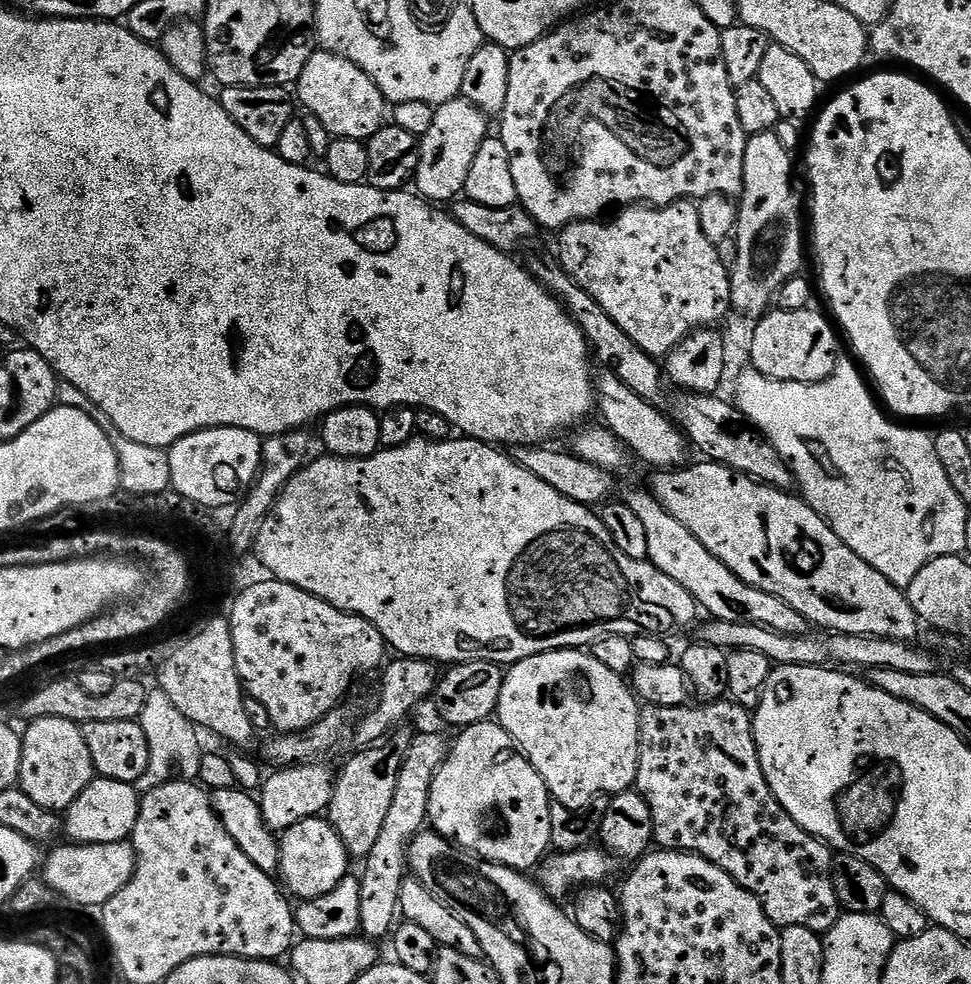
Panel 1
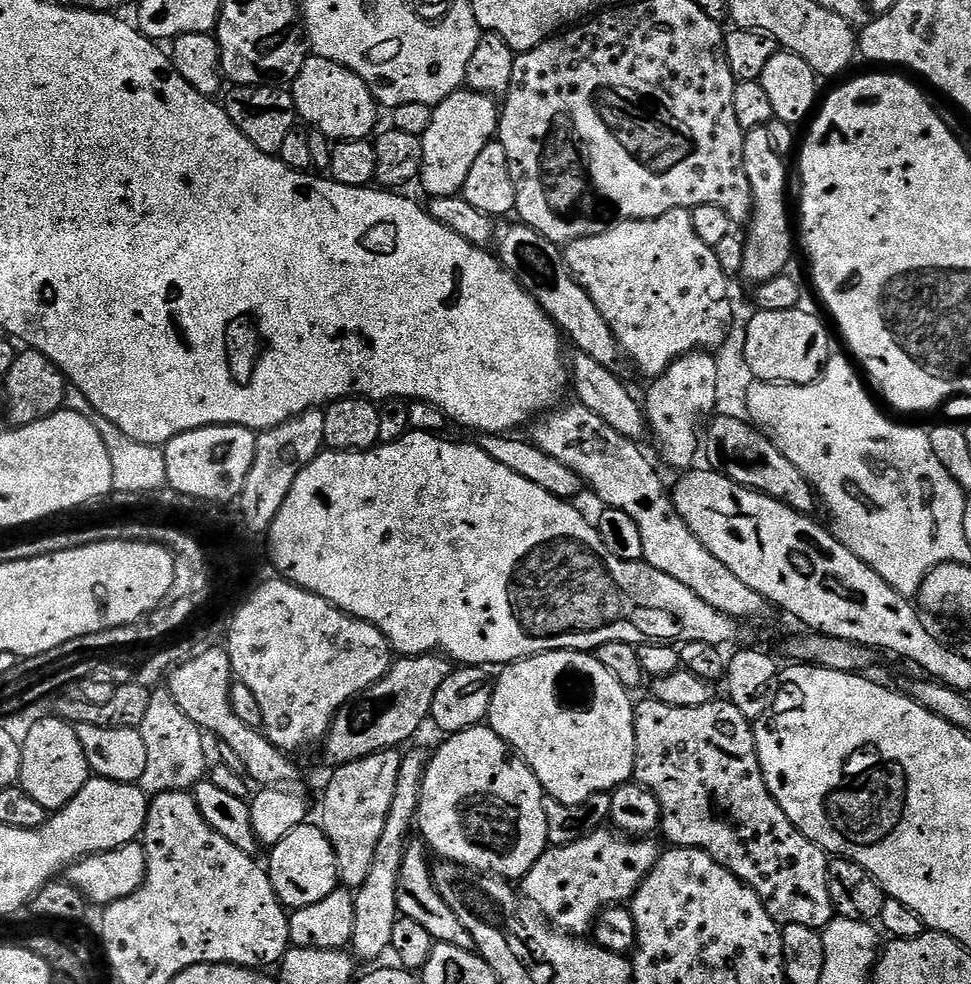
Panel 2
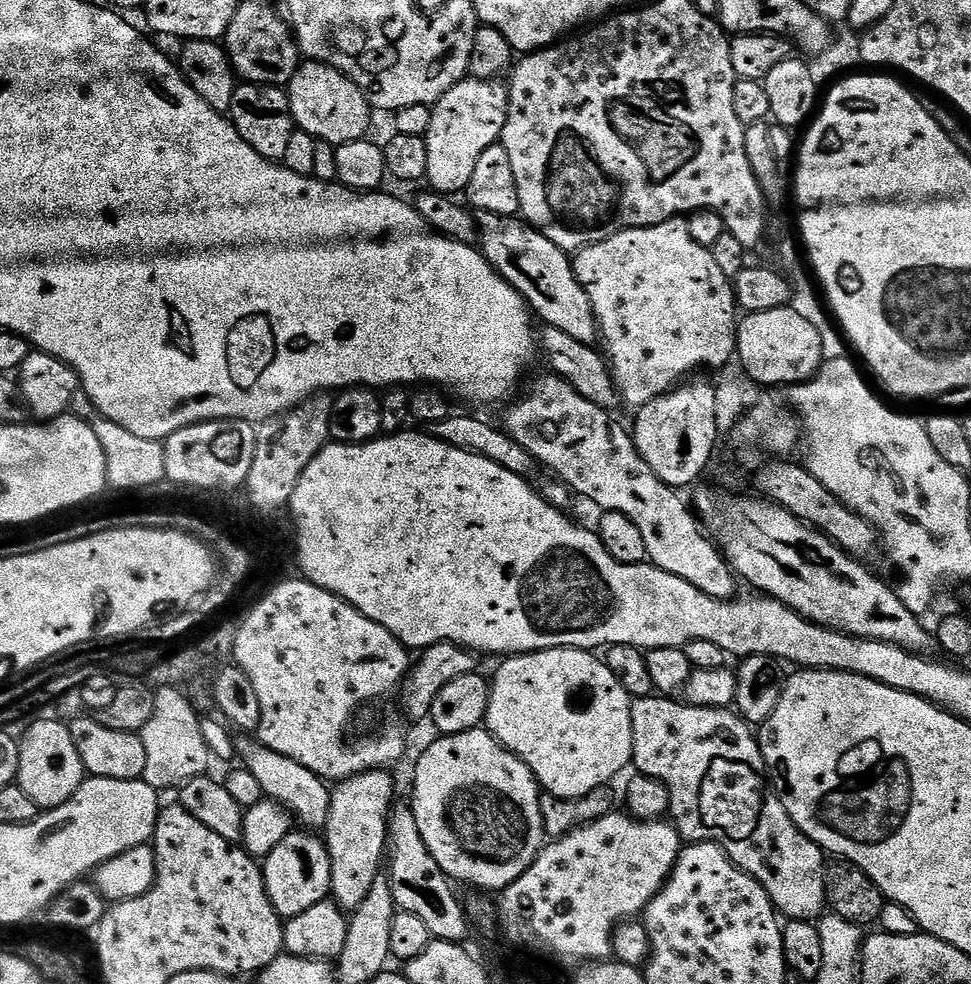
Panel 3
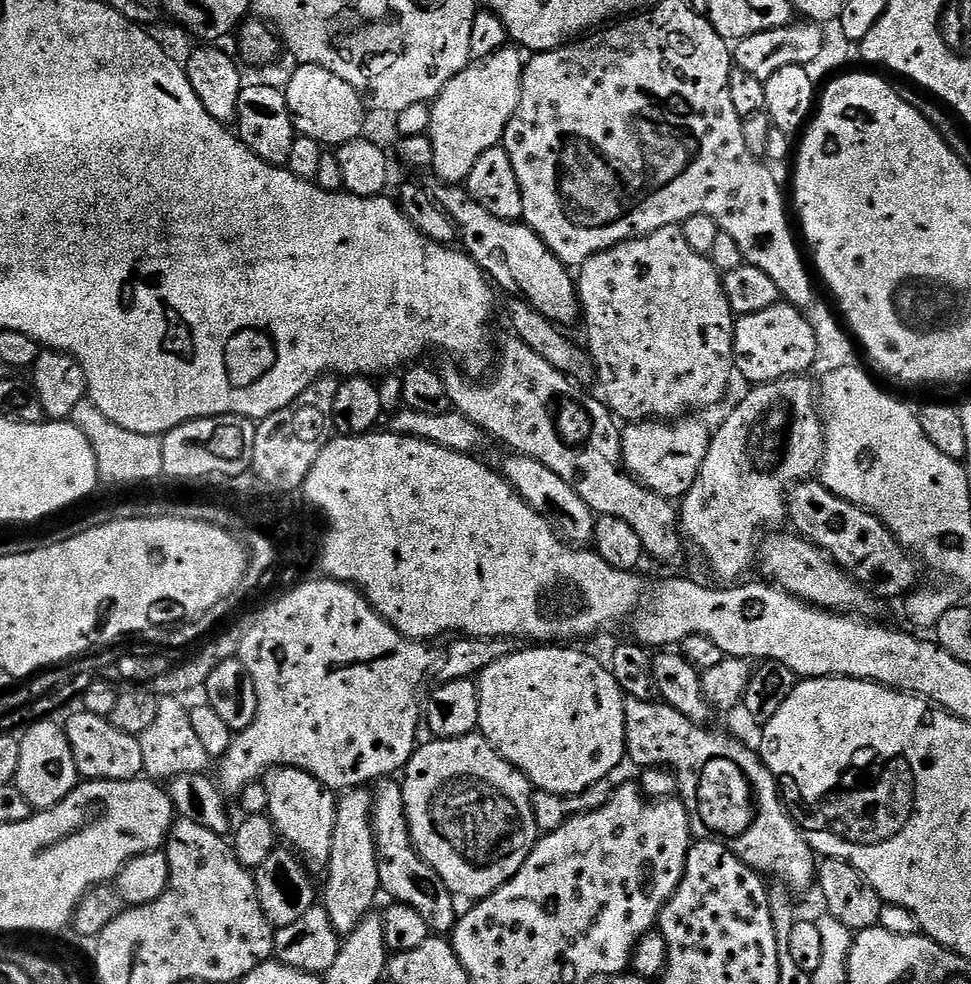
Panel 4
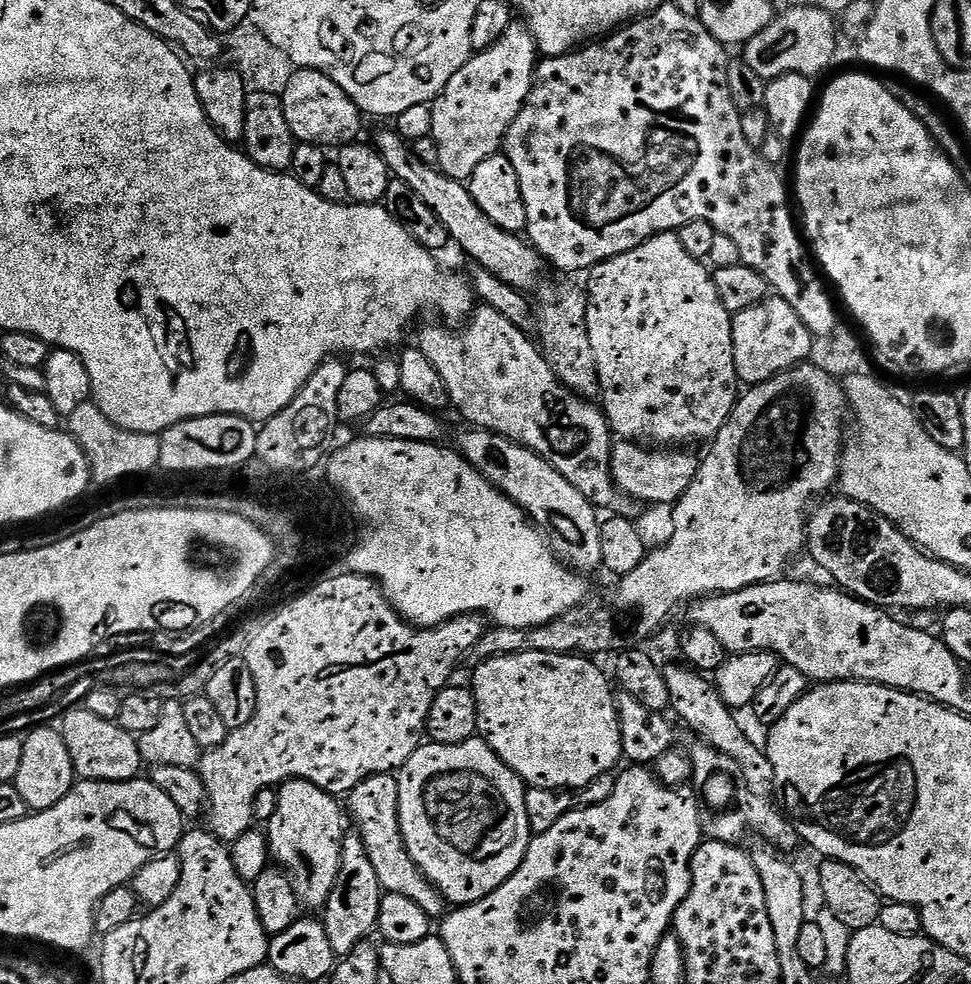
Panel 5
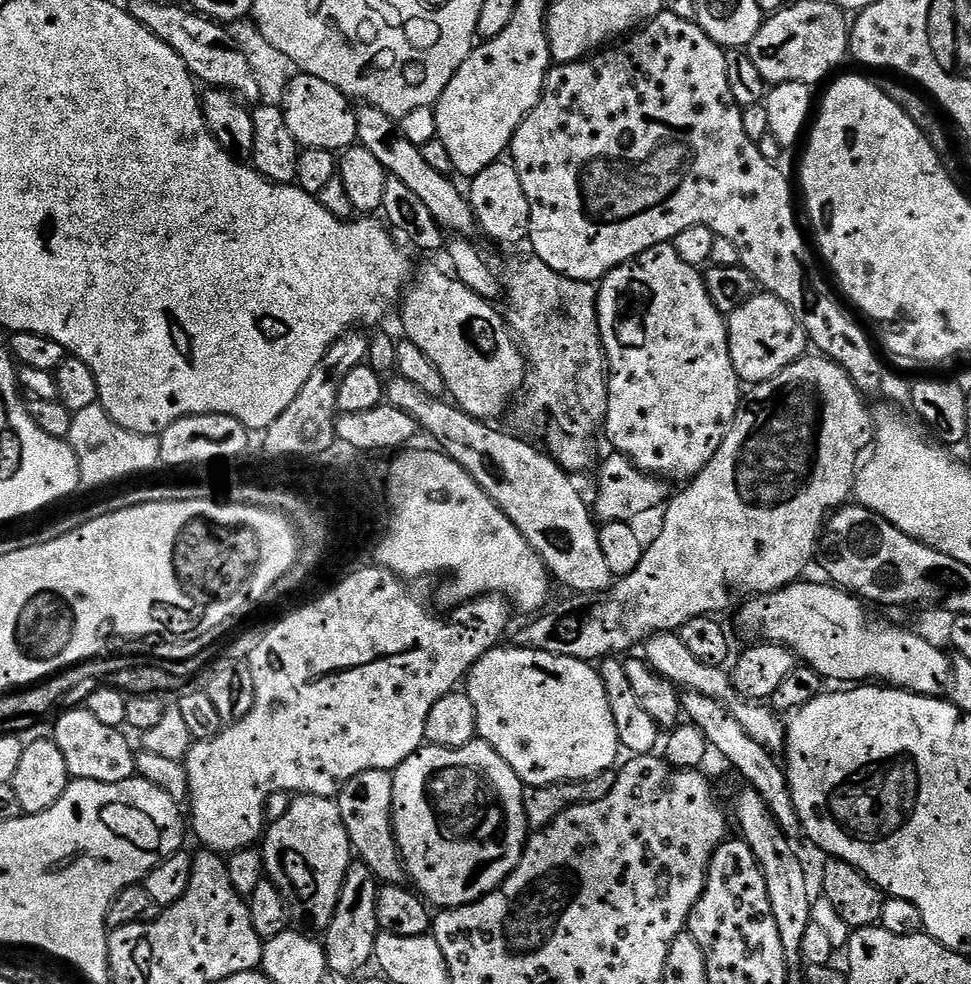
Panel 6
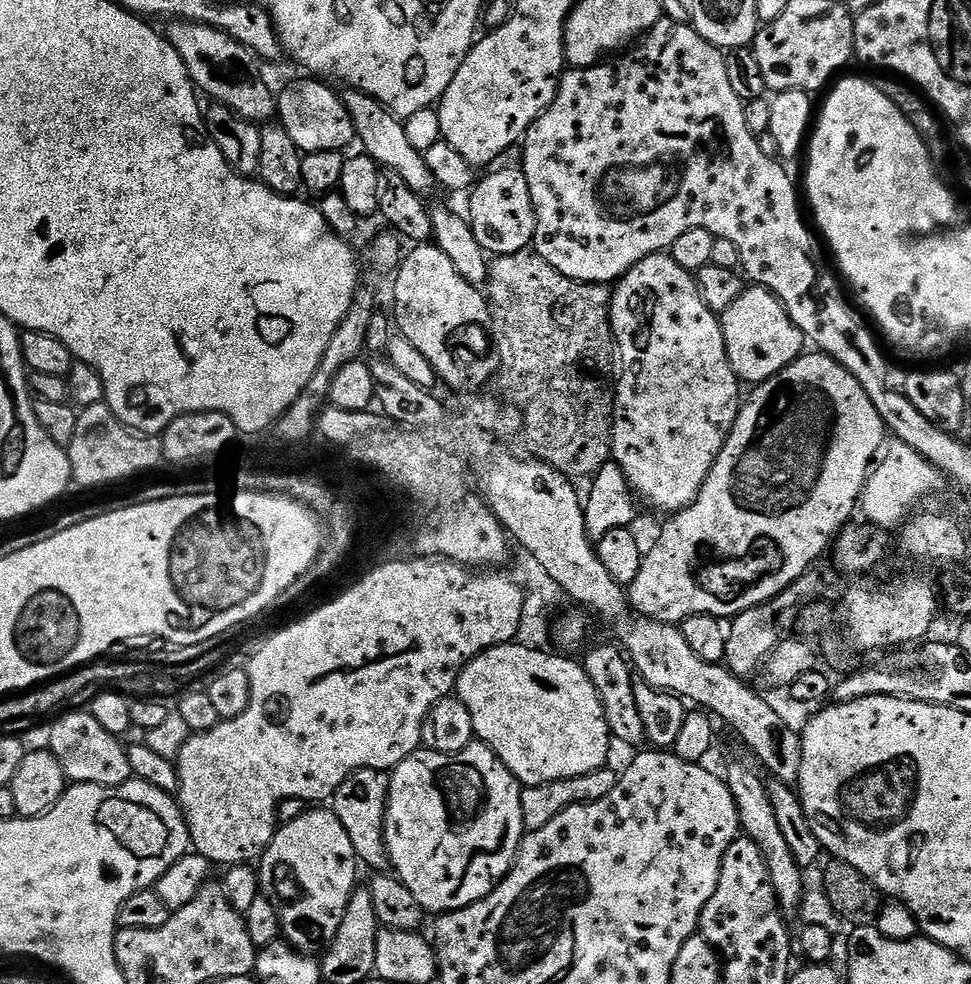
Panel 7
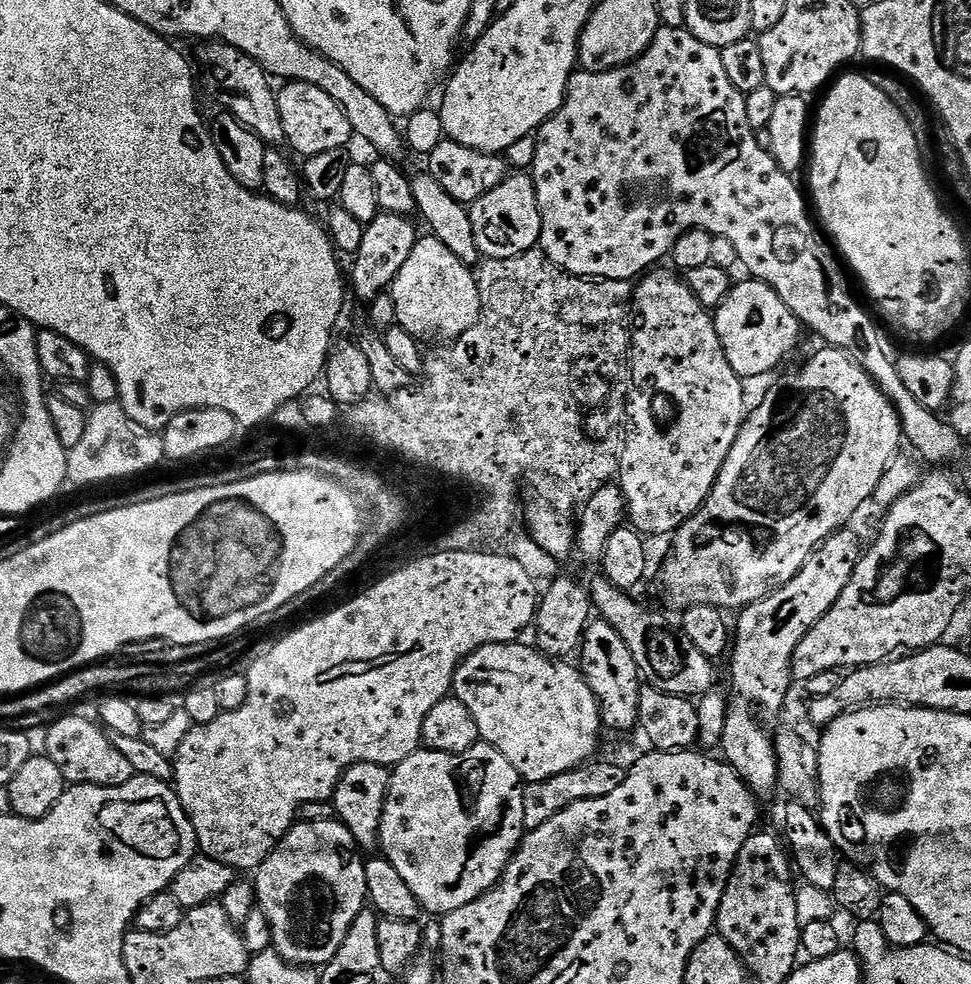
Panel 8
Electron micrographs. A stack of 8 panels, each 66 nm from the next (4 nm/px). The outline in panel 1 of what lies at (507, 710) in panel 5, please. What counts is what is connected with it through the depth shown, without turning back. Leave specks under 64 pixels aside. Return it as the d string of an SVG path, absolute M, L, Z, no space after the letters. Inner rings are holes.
M563 648L557 652L543 652L537 656L531 656L511 665L504 673L502 682L502 694L498 698L498 706L494 713L495 719L504 727L506 734L516 743L520 753L538 770L538 774L546 782L548 795L555 803L567 808L586 808L597 798L607 797L617 792L627 792L635 785L636 771L638 770L638 750L640 749L640 709L637 697L631 687L626 683L625 677L614 674L614 670L602 666L598 658L594 658L587 651L575 648Z

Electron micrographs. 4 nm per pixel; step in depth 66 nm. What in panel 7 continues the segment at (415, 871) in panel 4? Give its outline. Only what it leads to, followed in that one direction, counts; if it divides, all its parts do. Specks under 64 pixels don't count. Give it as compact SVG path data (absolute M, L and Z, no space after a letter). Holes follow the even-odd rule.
M359 768L358 771L336 791L334 797L334 811L338 822L342 822L342 830L350 834L350 842L354 846L354 854L361 865L364 864L376 874L383 873L389 867L390 861L386 850L384 837L384 819L388 805L387 771L379 772L373 768Z

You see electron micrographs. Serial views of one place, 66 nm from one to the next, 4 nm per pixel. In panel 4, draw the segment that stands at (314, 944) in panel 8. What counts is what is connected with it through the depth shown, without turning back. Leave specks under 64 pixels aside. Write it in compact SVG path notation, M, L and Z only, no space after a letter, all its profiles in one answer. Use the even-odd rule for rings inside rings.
M270 768L264 773L262 783L269 798L266 815L273 826L276 827L279 839L287 847L299 853L313 869L327 869L330 850L334 846L334 822L336 821L336 805L338 803L337 793L333 789L326 787L322 782L318 782L318 778L314 778L309 772L303 772L297 768Z

